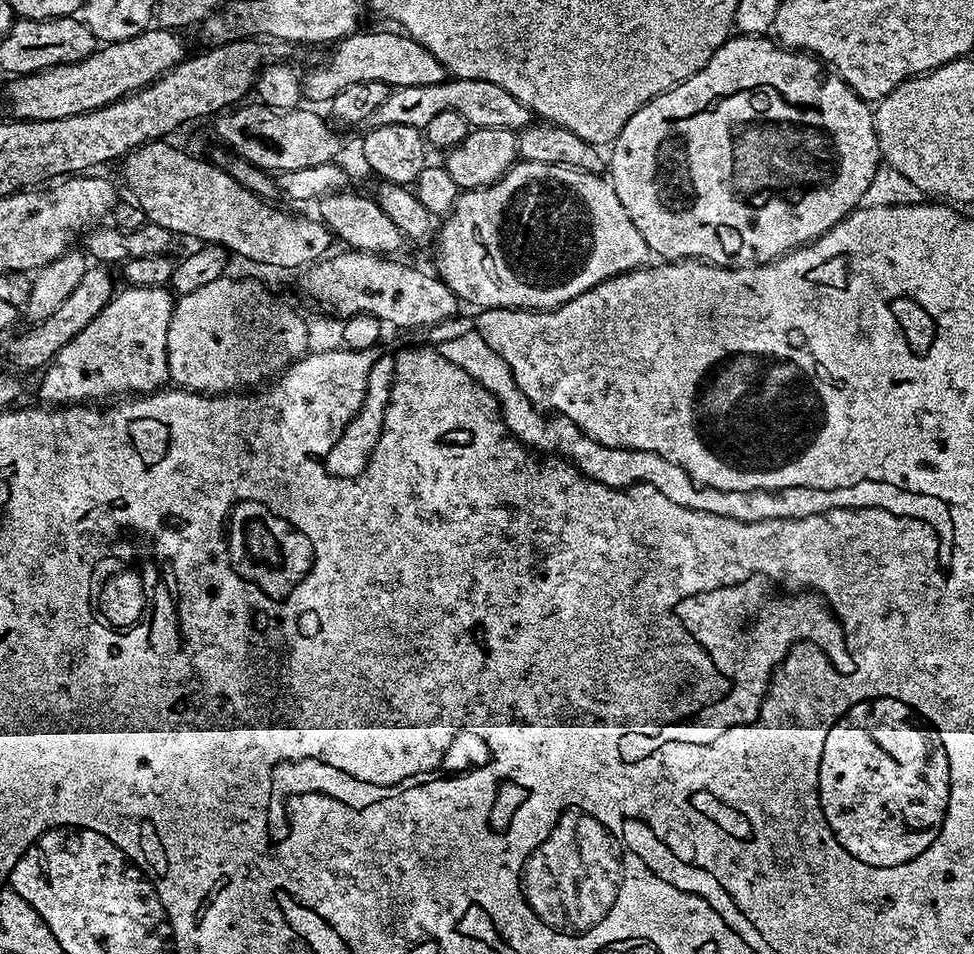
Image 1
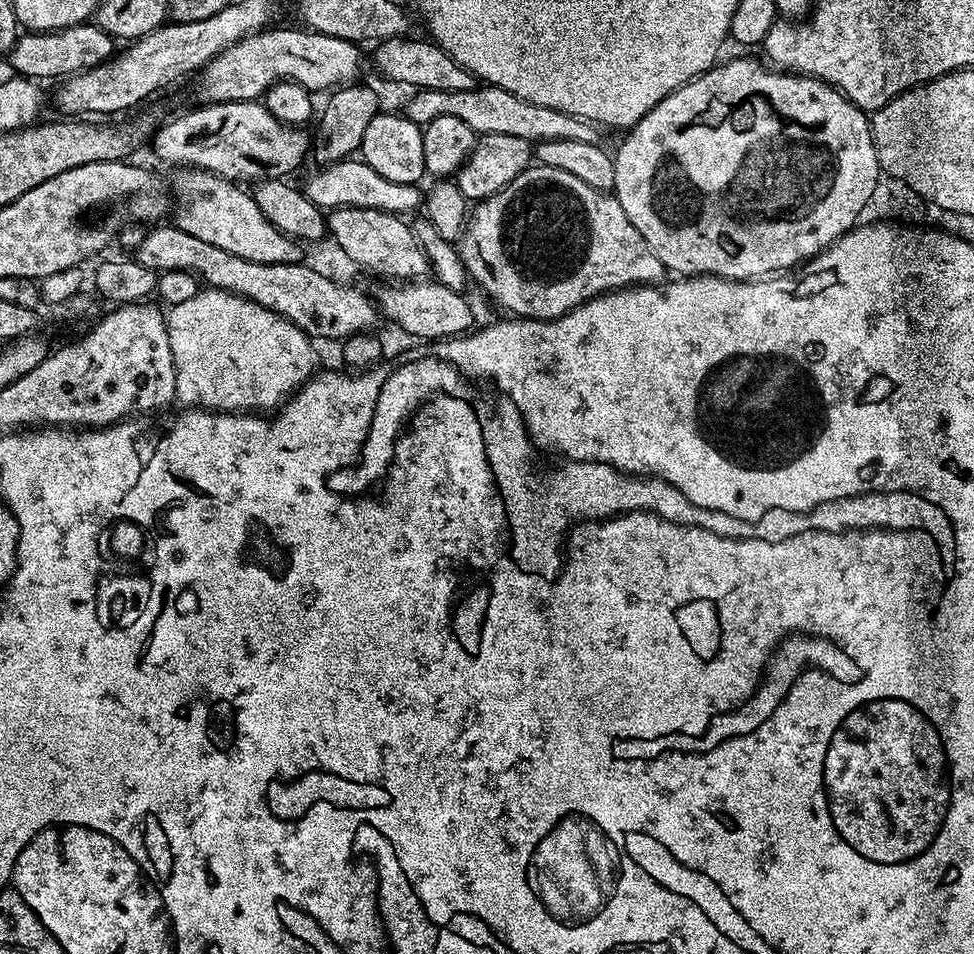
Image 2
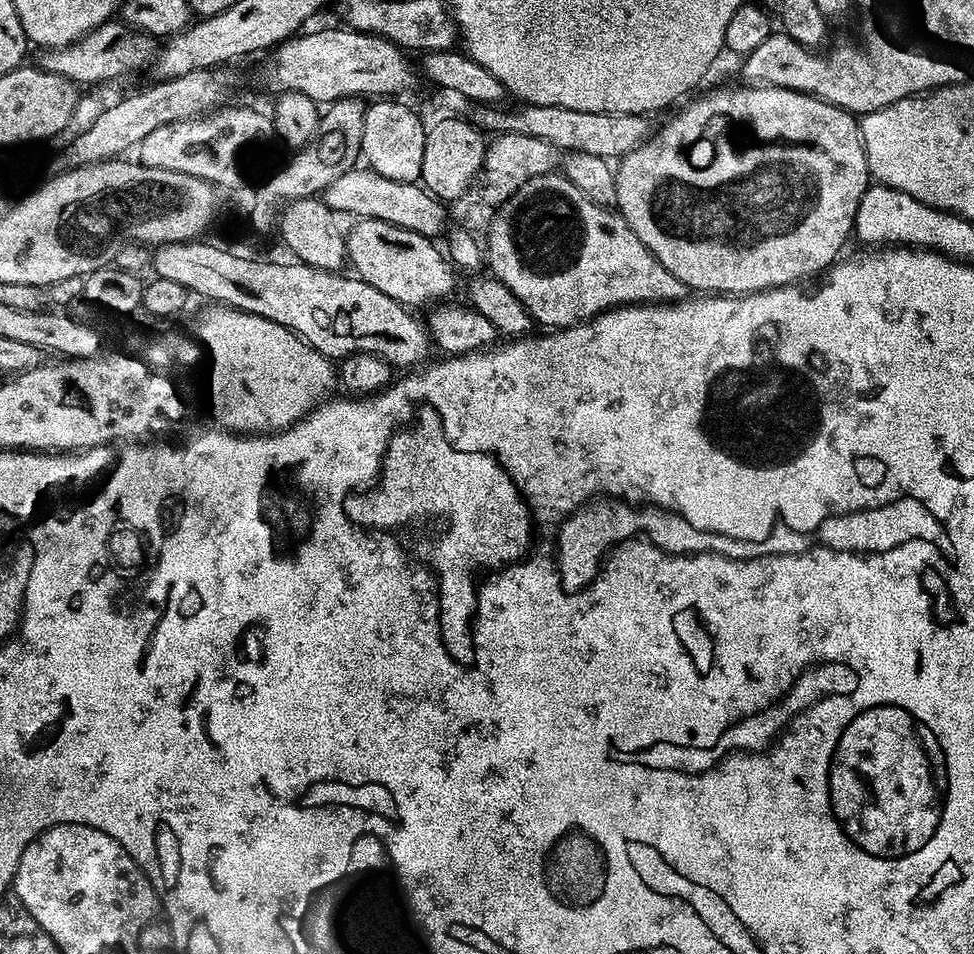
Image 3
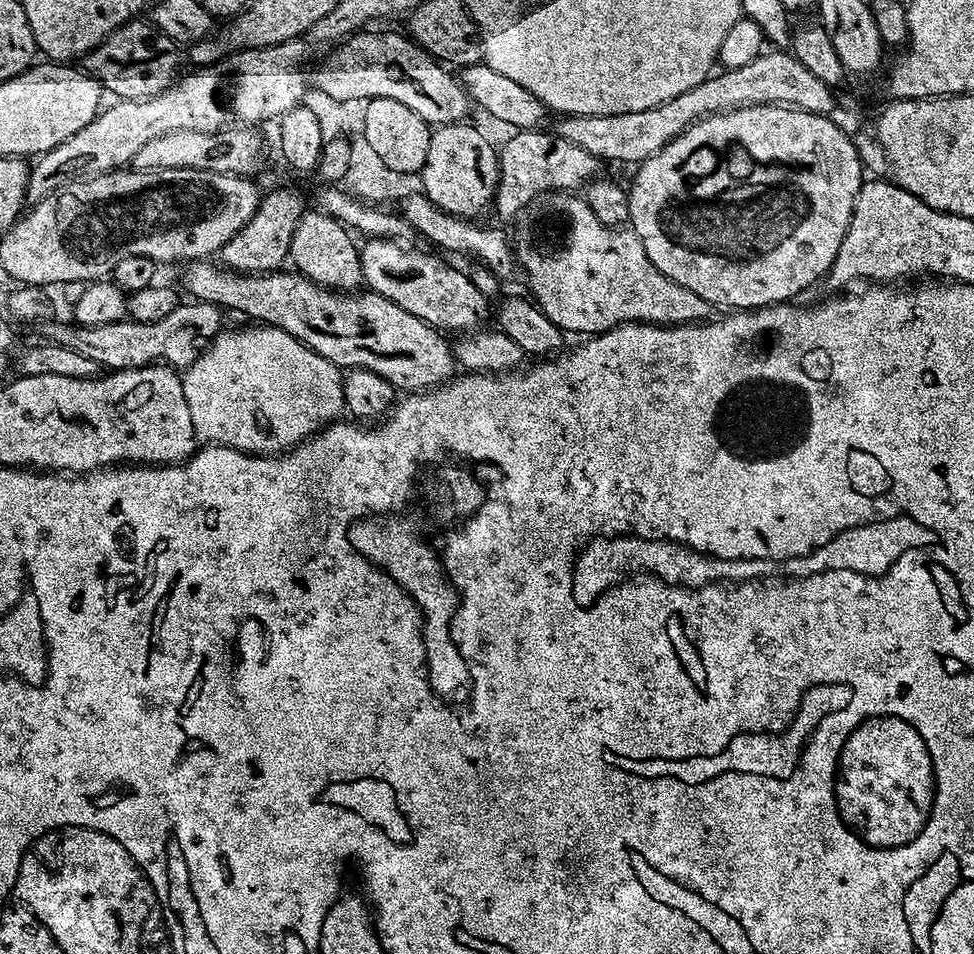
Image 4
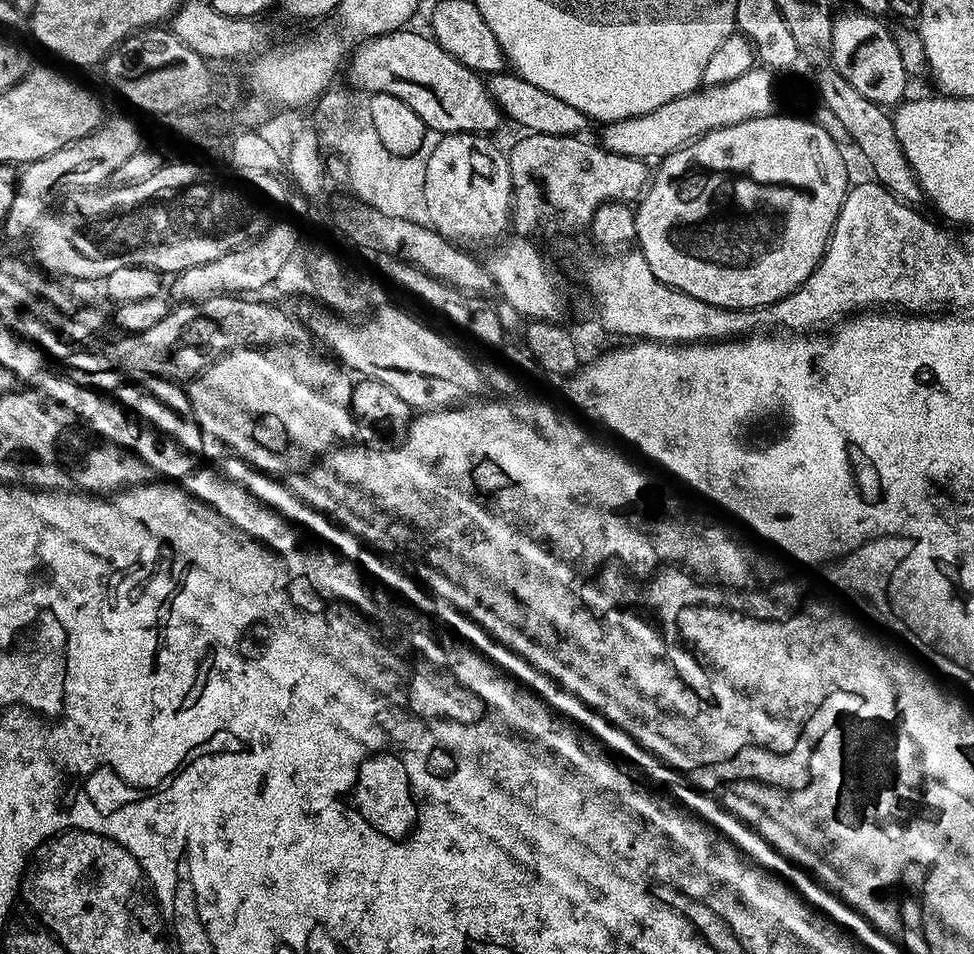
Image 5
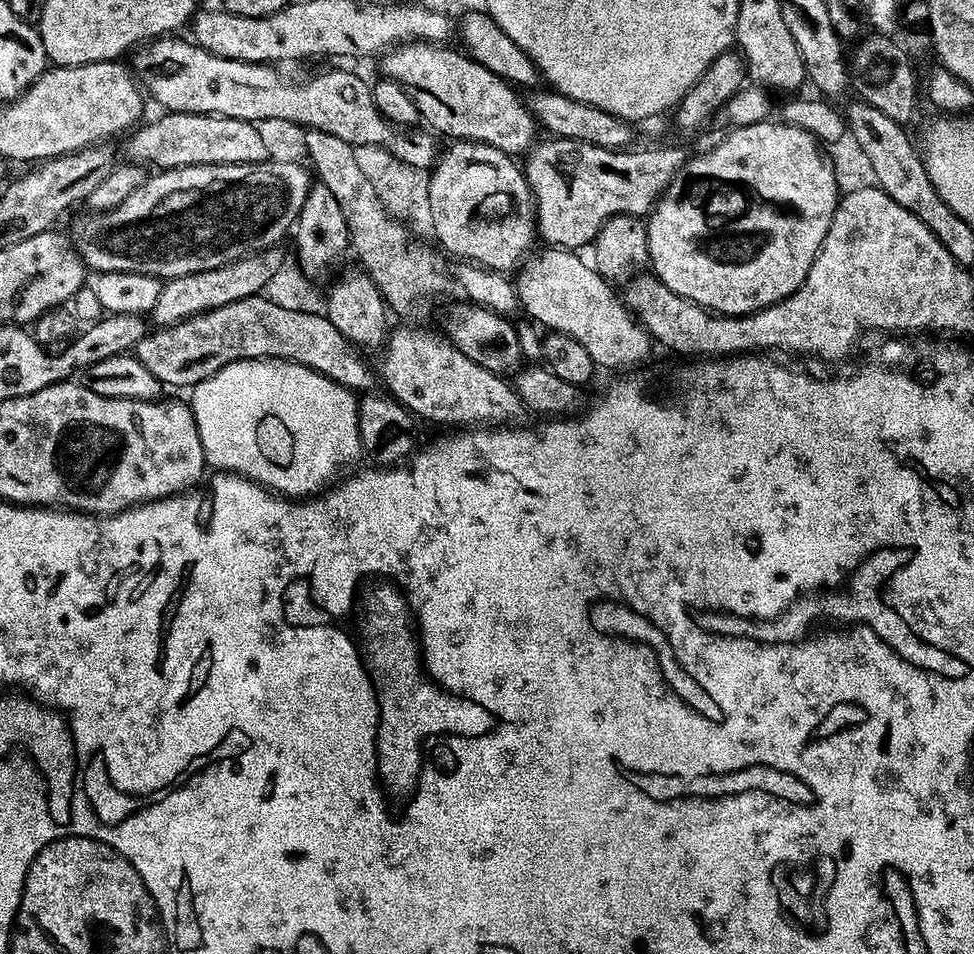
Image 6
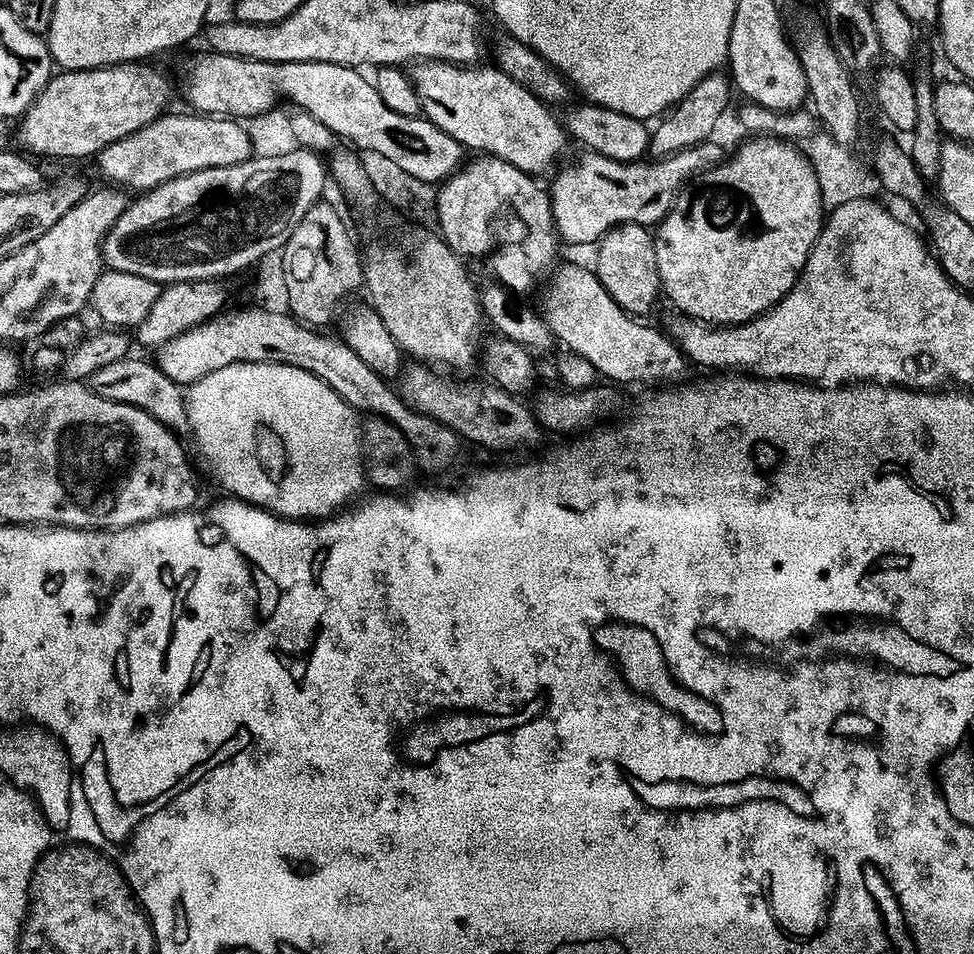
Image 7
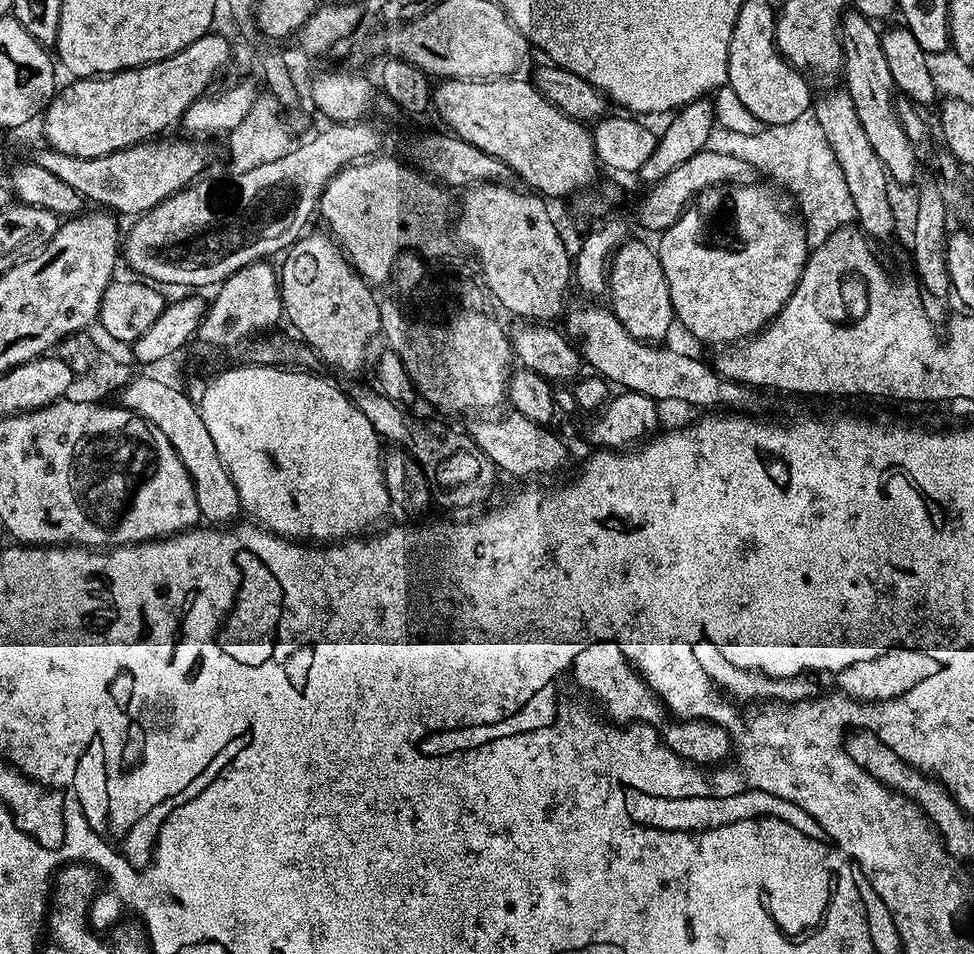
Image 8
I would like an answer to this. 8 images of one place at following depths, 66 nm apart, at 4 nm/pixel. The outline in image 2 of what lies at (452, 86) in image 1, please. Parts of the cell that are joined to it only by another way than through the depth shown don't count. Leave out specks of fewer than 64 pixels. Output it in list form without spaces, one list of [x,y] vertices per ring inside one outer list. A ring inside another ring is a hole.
[[[481,83],[470,90],[443,92],[442,90],[416,90],[402,108],[403,115],[421,126],[428,124],[439,116],[457,116],[470,126],[474,134],[489,136],[490,134],[510,134],[514,138],[522,138],[529,142],[541,140],[569,140],[570,142],[597,143],[601,138],[601,129],[590,120],[580,116],[566,114],[562,110],[550,110],[550,106],[538,106],[534,102],[526,102],[526,98],[518,98],[518,94],[510,94],[510,90],[502,90],[493,84]]]

